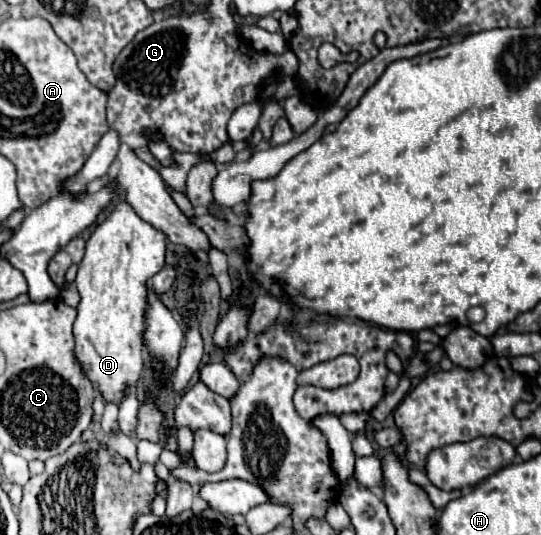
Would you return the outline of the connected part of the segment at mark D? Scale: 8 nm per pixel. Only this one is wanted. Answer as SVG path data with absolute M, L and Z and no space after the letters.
M127 201L115 203L115 207L107 213L107 217L101 223L95 225L95 231L87 239L85 257L79 263L75 279L75 285L81 295L73 327L75 355L81 361L81 365L87 369L87 377L93 381L95 389L103 393L105 401L119 403L123 397L123 389L127 385L135 385L135 381L141 375L143 353L145 353L143 329L147 327L145 311L147 311L149 281L155 273L159 273L165 267L165 251L167 251L167 235L161 229L155 229L153 225L143 221Z

